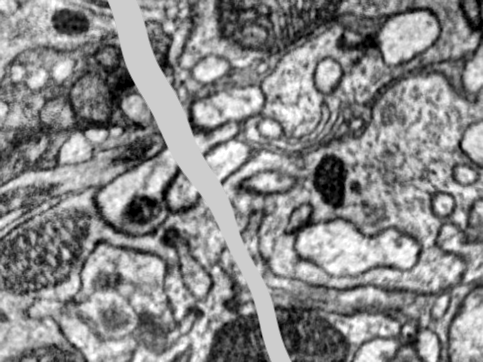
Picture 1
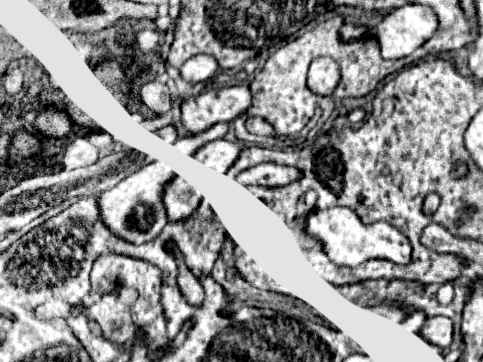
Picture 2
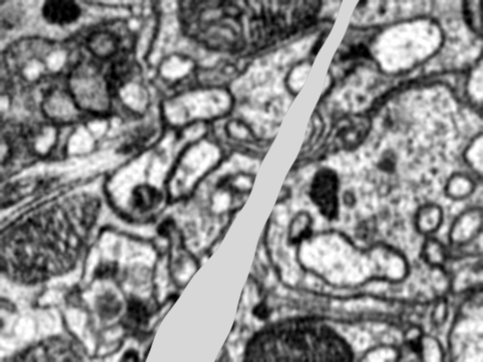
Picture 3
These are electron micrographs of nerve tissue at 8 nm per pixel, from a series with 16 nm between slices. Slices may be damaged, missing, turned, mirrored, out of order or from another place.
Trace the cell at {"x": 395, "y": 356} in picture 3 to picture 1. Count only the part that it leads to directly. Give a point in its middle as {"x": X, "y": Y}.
{"x": 373, "y": 357}

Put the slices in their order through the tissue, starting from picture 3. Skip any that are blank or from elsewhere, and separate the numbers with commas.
3, 1, 2

